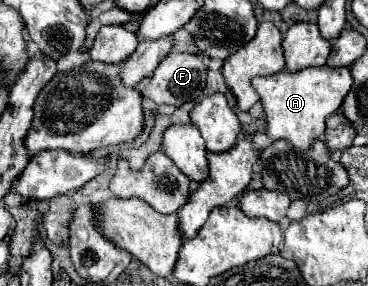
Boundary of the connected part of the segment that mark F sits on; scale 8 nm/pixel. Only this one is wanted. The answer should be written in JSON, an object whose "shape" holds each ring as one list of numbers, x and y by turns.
{"shape":[[170,52,158,68,152,72,152,76,142,78,134,88,142,94,144,100,154,102,154,104,172,104,172,106,182,106,184,102,196,100,206,82,206,64,202,56,190,54,190,52]]}

